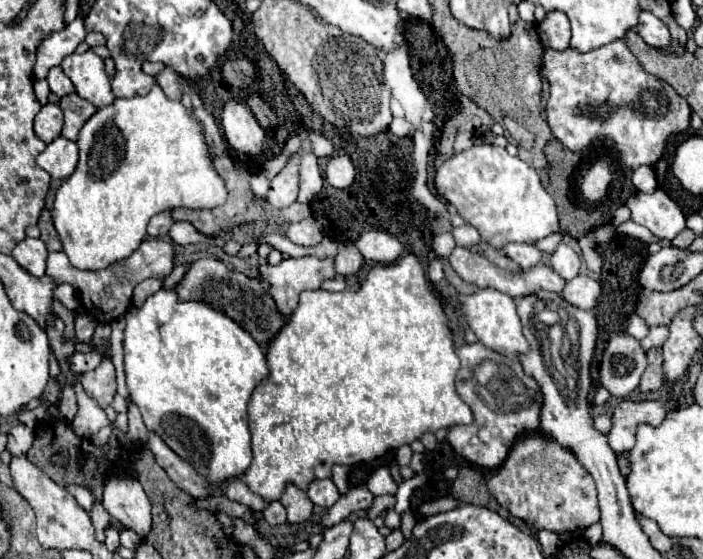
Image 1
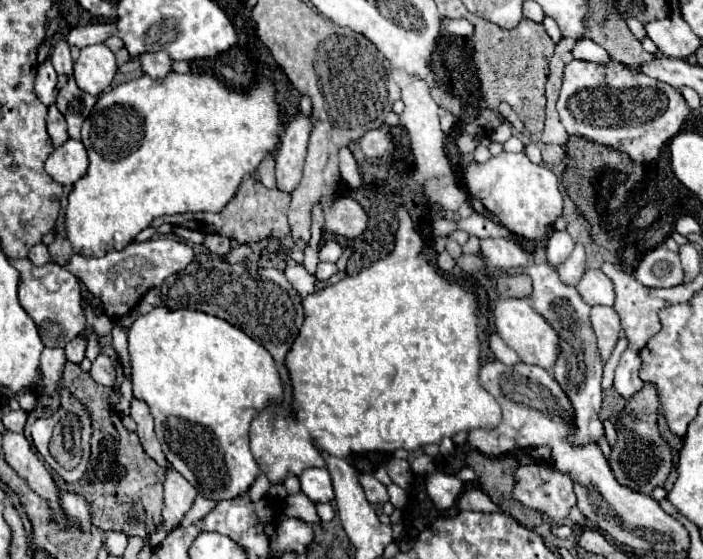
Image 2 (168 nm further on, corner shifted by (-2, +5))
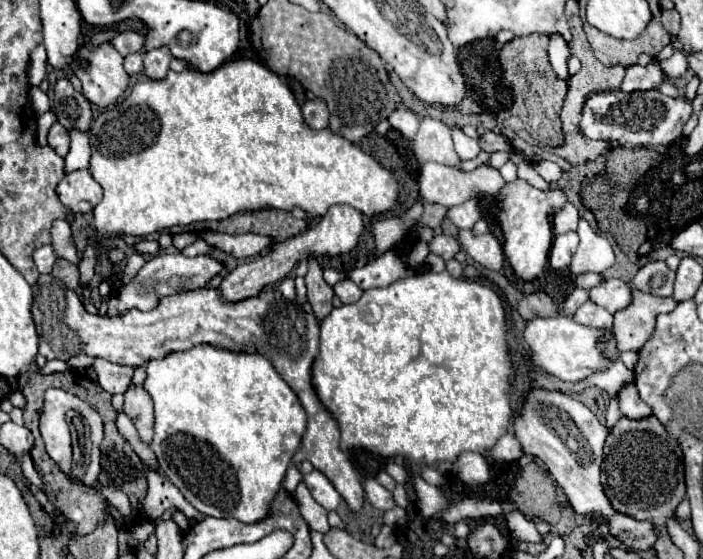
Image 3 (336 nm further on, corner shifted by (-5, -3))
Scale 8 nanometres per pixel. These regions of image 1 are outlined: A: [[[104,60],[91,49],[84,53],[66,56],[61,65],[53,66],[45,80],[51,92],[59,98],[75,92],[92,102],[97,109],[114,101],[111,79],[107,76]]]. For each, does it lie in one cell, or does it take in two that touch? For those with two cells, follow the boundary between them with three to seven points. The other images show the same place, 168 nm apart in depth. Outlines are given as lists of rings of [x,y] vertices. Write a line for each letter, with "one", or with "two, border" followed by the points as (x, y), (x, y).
A: two, border (61, 64), (61, 68), (71, 81), (75, 91)

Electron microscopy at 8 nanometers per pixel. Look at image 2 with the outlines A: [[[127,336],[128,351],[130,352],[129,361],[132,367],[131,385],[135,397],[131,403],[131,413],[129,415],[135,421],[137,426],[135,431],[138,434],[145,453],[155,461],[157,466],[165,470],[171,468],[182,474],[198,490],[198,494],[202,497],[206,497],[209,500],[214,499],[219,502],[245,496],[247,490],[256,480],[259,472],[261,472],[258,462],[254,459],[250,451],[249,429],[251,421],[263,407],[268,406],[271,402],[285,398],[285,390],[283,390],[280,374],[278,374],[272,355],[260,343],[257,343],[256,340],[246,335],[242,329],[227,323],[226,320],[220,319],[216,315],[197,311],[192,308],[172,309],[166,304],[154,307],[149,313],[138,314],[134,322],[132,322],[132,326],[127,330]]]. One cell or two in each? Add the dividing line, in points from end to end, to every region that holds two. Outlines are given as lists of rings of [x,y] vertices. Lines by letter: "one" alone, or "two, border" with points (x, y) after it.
A: two, border (135, 398), (140, 399), (149, 408), (155, 435), (171, 467)

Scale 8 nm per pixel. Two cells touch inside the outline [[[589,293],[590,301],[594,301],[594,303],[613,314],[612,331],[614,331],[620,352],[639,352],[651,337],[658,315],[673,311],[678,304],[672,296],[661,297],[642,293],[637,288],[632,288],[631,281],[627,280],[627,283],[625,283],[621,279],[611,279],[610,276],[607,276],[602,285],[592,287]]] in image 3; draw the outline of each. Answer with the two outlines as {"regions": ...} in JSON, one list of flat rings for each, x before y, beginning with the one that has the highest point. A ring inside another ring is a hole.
{"regions":[[[607,276,602,285,592,287,589,290,590,301,605,308,609,313,614,314,621,311,632,302,632,284,631,281,621,281,621,279,611,279]],[[632,288,632,302,629,307,613,314,612,331,614,331,615,339,620,352,638,351,645,346,649,337,653,333,654,325,658,315,669,313,675,309,678,304,677,300,672,296,661,297,642,293,637,288]]]}

